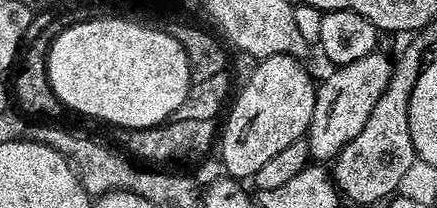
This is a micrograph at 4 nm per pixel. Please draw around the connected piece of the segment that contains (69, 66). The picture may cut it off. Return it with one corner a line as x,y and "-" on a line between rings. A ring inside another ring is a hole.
88,17
86,22
78,22
75,26
69,26
60,32
57,40
51,45
51,51
47,57
47,71
53,92
59,98
64,107
76,110
79,114
88,114
91,118
100,118
103,122
112,122
115,128
145,128
146,126
158,126
161,122
166,122
172,117
185,100
186,93
189,92
192,81
189,76
189,60
185,60
185,52
173,36
169,36
166,29
154,30
151,26
142,26
139,22
130,22
127,18
95,18

